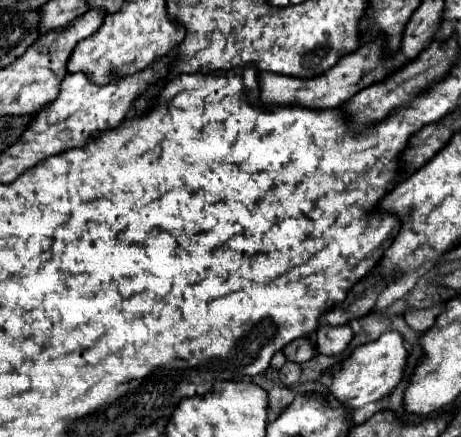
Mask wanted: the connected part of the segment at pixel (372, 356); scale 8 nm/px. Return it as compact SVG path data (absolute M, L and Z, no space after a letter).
M386 331L374 343L354 349L350 359L344 359L342 367L334 369L334 373L332 373L334 381L332 381L332 387L328 389L328 393L336 401L340 401L352 409L378 401L384 395L388 395L402 381L404 371L406 371L406 359L408 359L408 353L402 347L402 335L396 331Z

